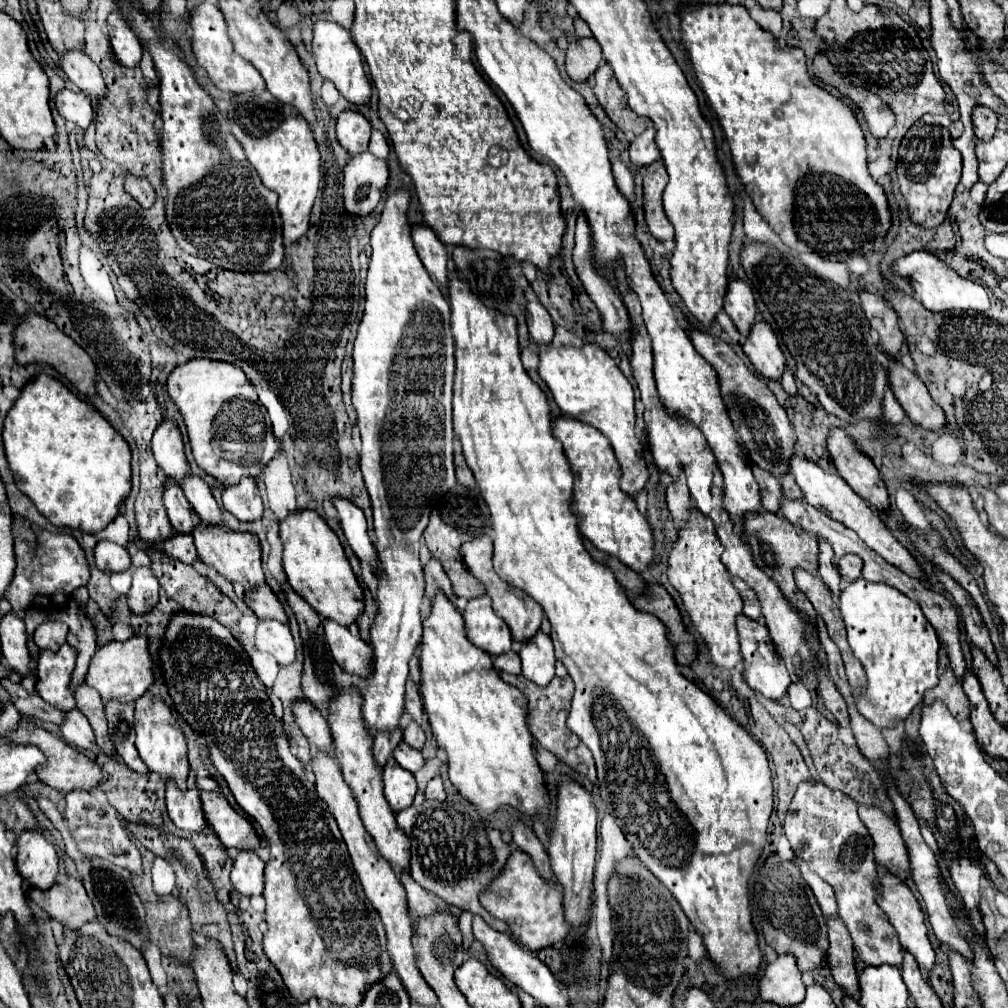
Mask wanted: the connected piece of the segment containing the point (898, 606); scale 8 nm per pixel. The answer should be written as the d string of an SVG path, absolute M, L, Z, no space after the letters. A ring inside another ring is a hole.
M858 578L856 582L848 584L840 596L838 596L838 608L840 616L848 630L848 642L854 652L854 656L862 662L866 670L866 686L862 692L854 694L854 702L858 712L870 720L876 728L896 728L898 722L906 720L906 716L912 712L914 706L922 702L922 696L928 688L934 688L938 684L938 636L932 624L928 624L926 616L920 612L920 606L904 596L902 592L890 588L888 584L876 584L868 582L864 578Z

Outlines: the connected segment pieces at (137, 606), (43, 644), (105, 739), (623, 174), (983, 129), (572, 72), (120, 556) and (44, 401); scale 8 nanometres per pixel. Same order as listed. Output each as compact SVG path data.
M136 568L132 572L132 588L128 590L128 608L134 616L146 616L158 604L158 580L150 568Z
M50 620L50 622L42 622L36 628L36 632L34 632L34 644L40 650L46 648L46 650L56 652L66 642L66 636L68 636L68 626L64 622Z
M84 684L76 690L74 694L76 698L76 706L82 710L82 714L90 720L90 726L96 734L96 744L98 748L110 756L110 758L116 758L116 750L114 750L114 744L110 742L110 736L108 736L108 726L106 726L106 716L104 716L104 702L100 700L98 692L92 690L92 688L84 688Z
M612 158L612 174L614 174L618 190L632 204L634 202L634 174L630 172L630 168L626 164L622 164L620 158Z
M974 108L972 112L972 124L974 124L974 134L980 140L992 140L998 124L998 116L990 108Z
M594 38L570 40L566 50L566 72L572 80L588 80L602 64L602 50Z
M100 540L94 548L94 562L96 568L106 574L124 572L130 568L130 554L120 544L114 544L110 540Z
M42 372L20 390L18 400L6 414L2 436L16 486L54 526L68 526L96 534L114 520L118 504L130 492L130 448L90 402L80 400L60 380Z

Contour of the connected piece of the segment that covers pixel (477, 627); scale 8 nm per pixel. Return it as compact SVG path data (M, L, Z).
M490 596L468 600L468 606L464 610L464 624L468 640L492 656L504 654L512 648L510 628L492 610Z

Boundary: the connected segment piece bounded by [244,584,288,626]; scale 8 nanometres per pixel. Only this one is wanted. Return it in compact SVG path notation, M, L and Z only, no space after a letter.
M260 584L260 588L244 592L244 600L250 606L250 610L256 612L258 618L262 618L262 620L266 620L266 618L268 620L280 620L282 624L288 626L288 616L284 612L284 606L268 584Z

